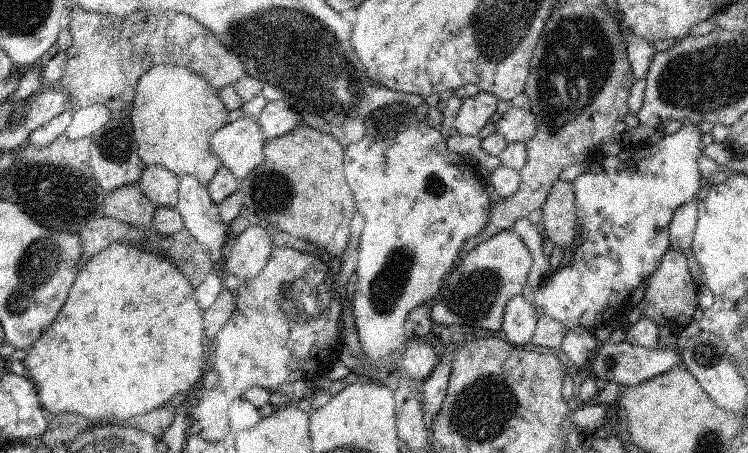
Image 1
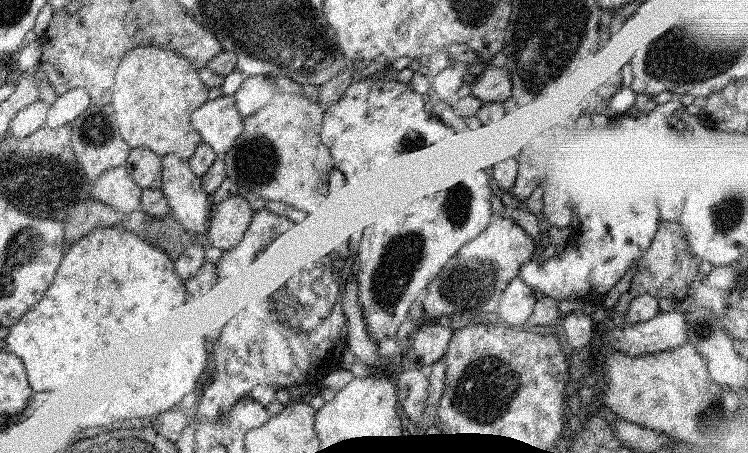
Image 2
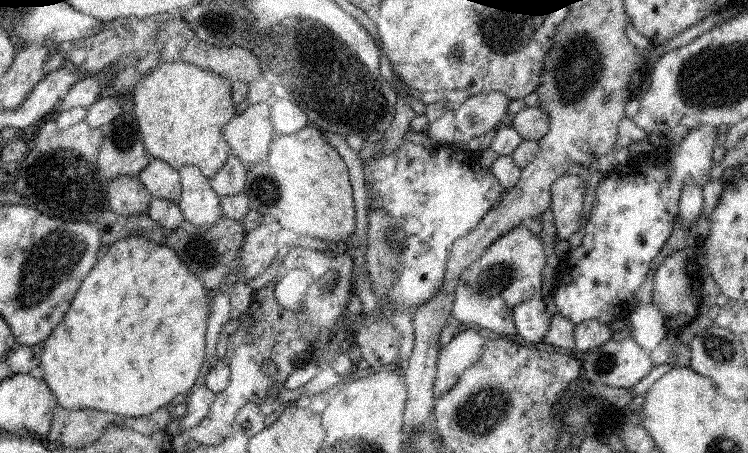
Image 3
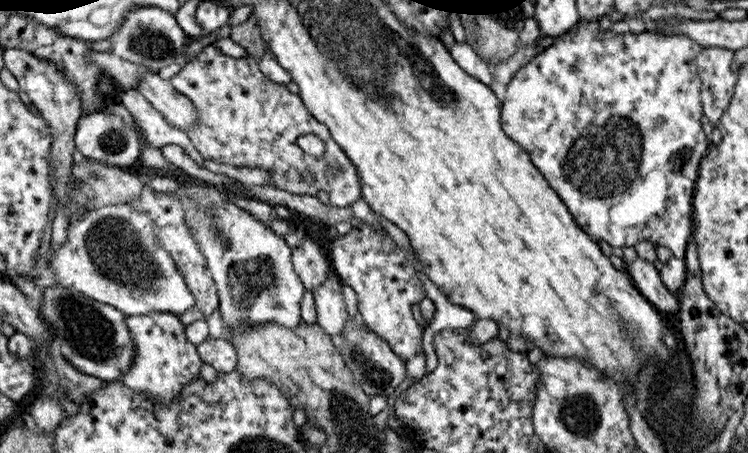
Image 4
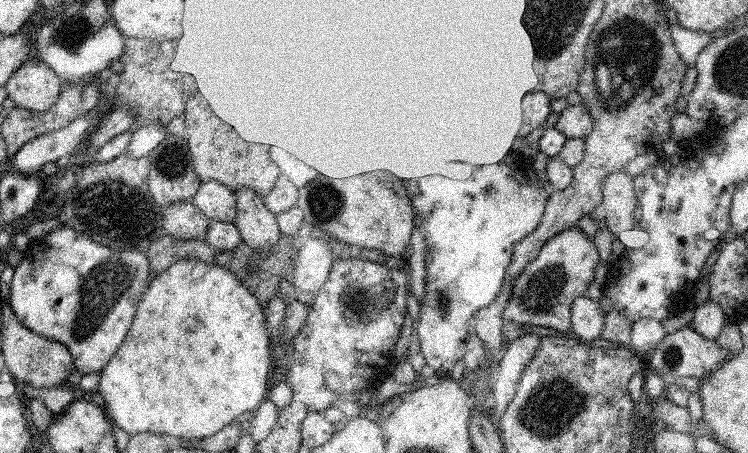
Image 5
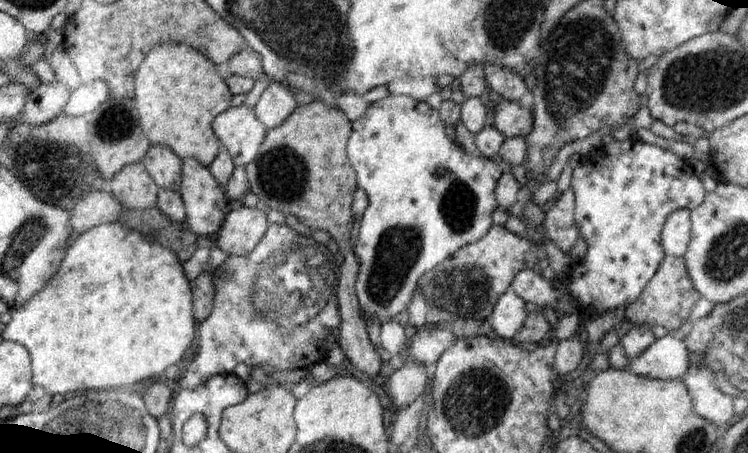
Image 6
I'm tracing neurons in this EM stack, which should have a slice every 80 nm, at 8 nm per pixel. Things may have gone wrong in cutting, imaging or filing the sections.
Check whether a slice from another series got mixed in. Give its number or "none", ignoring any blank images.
4

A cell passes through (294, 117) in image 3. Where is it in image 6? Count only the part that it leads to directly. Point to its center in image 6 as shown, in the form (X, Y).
(279, 102)

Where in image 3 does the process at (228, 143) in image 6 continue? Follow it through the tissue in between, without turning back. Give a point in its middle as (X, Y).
(250, 134)

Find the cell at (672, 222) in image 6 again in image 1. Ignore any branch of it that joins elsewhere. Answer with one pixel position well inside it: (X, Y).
(683, 226)

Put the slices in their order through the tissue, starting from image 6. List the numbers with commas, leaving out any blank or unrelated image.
6, 2, 1, 5, 3

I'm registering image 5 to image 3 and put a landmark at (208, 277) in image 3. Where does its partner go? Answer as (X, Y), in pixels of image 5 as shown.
(268, 293)

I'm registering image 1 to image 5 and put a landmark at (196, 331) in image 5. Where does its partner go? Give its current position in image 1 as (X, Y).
(134, 311)

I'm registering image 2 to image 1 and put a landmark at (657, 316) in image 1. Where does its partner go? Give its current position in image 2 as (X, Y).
(656, 287)

